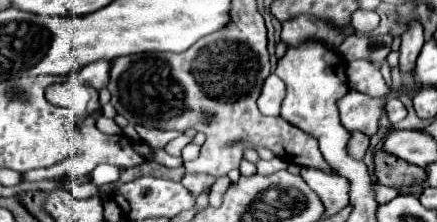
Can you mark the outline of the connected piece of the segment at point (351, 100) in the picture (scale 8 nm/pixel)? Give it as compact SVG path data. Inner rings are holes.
M349 91L339 101L341 123L347 131L361 131L365 135L375 135L379 131L379 119L383 113L387 97L373 99L359 91Z

